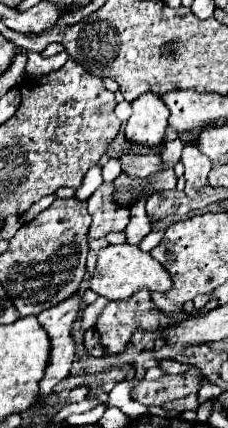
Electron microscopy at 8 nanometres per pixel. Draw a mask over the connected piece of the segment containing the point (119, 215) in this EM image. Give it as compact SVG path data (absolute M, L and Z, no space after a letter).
M102 183L87 201L88 212L92 217L92 225L88 229L90 239L100 239L108 233L120 233L130 223L130 211L110 203L112 189L112 183Z

